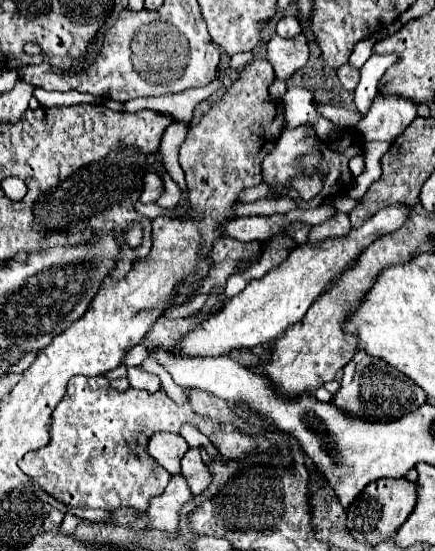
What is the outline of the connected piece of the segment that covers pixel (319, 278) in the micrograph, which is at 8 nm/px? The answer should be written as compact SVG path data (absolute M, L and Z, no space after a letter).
M393 205L377 211L361 227L351 227L349 235L343 239L325 239L321 243L303 243L287 257L281 267L269 271L263 279L251 281L239 295L229 299L225 307L189 333L181 343L171 347L175 355L183 357L219 357L227 355L237 347L255 347L273 341L279 333L285 333L289 325L299 323L311 303L323 293L329 281L333 281L339 271L345 271L375 239L387 235L401 227L409 217L407 205Z

